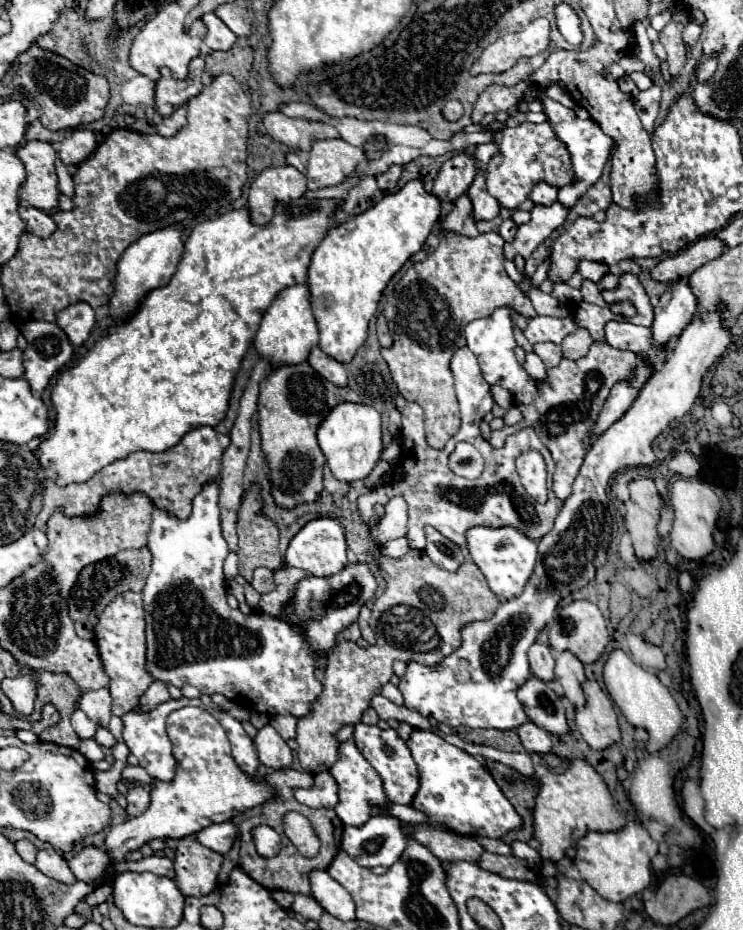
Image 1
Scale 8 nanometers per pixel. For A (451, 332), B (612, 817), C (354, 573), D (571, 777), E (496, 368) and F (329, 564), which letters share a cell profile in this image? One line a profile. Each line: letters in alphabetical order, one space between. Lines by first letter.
A
B D
C
E
F

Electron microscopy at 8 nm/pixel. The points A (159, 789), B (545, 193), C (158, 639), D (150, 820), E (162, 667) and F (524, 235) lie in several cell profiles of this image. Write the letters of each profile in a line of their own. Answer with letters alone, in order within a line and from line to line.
A D
B
C E
F

